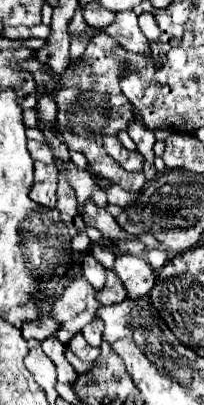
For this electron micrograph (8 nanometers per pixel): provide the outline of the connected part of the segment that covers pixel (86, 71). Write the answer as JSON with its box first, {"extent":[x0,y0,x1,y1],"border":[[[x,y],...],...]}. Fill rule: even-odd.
{"extent":[26,33,146,195],"border":[[[98,33],[86,47],[82,59],[78,63],[70,63],[64,77],[56,77],[50,69],[42,69],[44,65],[38,59],[32,59],[26,63],[28,71],[34,75],[38,89],[44,89],[44,85],[52,85],[56,89],[56,103],[58,103],[58,121],[60,131],[70,145],[72,151],[84,153],[88,159],[88,165],[92,169],[92,179],[100,187],[102,181],[108,181],[110,185],[120,185],[130,195],[136,195],[142,191],[146,179],[144,173],[124,173],[120,165],[116,165],[108,153],[102,149],[102,137],[104,135],[116,135],[118,131],[126,129],[128,121],[134,117],[130,101],[124,97],[120,89],[120,61],[118,57],[112,57],[112,49],[116,47],[116,41],[112,41],[108,35]]]}

